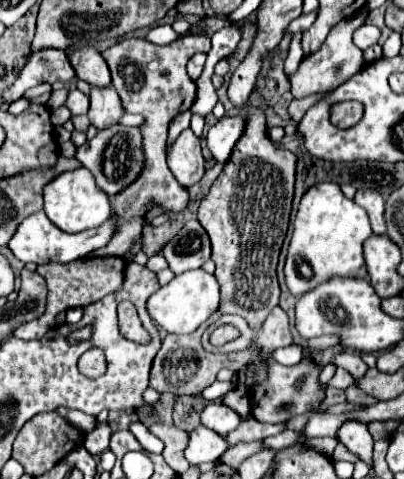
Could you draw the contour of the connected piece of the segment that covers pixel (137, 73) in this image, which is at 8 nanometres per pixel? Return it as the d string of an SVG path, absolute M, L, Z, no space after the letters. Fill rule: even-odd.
M183 37L179 41L173 41L171 45L165 45L165 47L159 47L159 45L153 45L145 39L123 39L121 43L117 43L115 47L103 51L103 57L111 69L111 75L113 75L113 87L117 89L121 101L123 101L123 109L127 113L137 113L137 115L143 115L145 117L145 125L141 125L141 135L143 135L143 155L145 155L145 165L139 173L139 177L127 185L123 191L119 191L117 195L111 197L111 209L113 209L113 215L117 217L117 231L113 233L111 241L101 247L101 249L95 249L91 251L89 257L123 257L133 245L135 241L139 239L145 223L147 223L147 215L155 209L155 207L161 207L165 211L173 211L173 213L181 213L187 209L189 205L189 189L181 187L175 177L171 175L171 171L167 169L167 163L165 163L165 145L167 145L167 131L169 131L169 123L173 121L175 115L179 115L181 111L189 109L195 101L195 83L189 79L187 71L185 71L185 65L187 61L195 55L195 53L209 53L211 49L211 41L209 37Z

